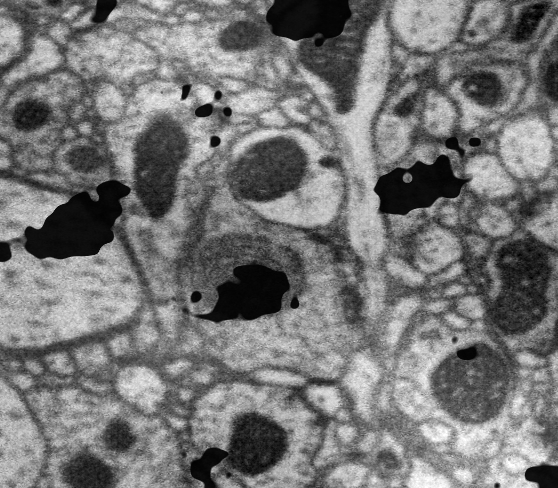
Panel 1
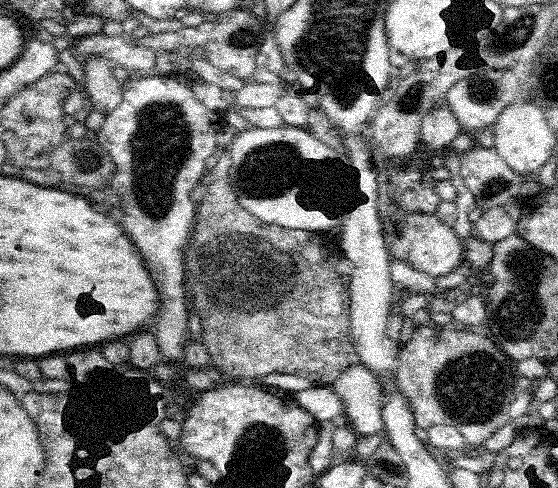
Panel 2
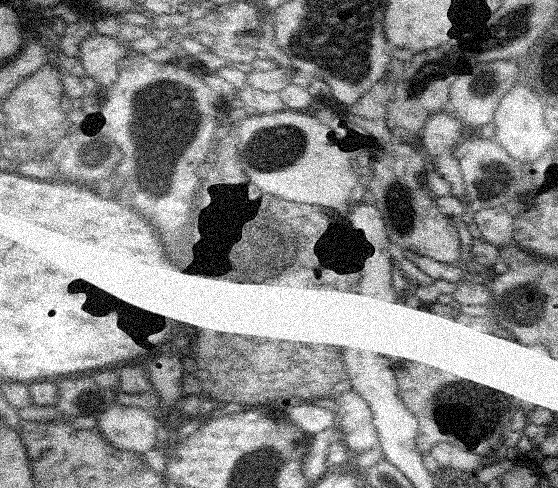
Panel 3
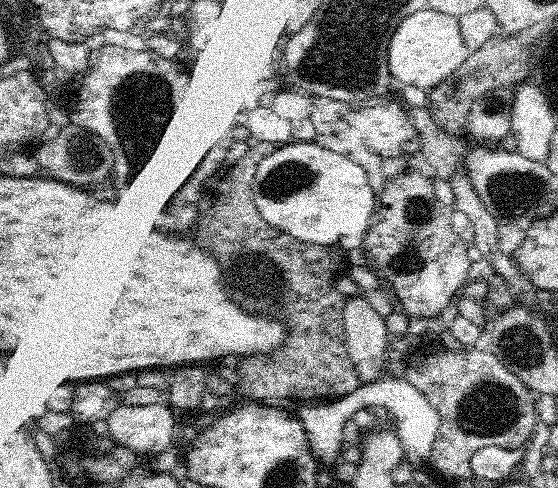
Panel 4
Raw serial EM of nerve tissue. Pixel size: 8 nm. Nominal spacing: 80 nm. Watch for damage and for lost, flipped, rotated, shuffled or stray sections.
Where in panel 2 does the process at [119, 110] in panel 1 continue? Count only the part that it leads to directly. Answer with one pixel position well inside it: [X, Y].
[104, 87]

